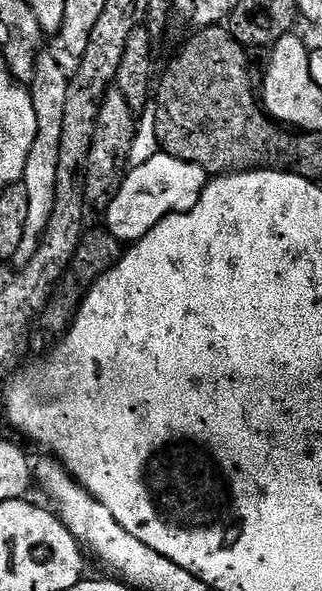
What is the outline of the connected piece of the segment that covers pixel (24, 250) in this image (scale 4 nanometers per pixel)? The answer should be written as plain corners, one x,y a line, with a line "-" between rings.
43,53
37,58
35,77
31,84
31,94
35,105
35,145
31,145
31,153
27,157
27,169
23,182
26,185
27,197
30,198
30,208
25,223
25,236
17,246
16,262
24,265
31,261
37,251
37,243
41,240
51,217
55,201
55,171
59,169
59,137
63,137
63,108
67,105
67,89
70,76
65,75
61,63
55,56

